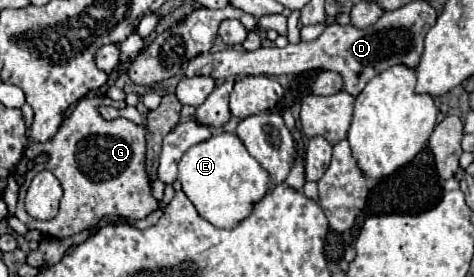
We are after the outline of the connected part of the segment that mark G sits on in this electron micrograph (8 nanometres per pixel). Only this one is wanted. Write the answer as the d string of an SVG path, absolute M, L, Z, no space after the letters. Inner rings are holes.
M86 96L66 116L54 138L50 138L44 144L32 142L32 146L28 146L28 150L24 152L26 158L34 162L34 166L26 174L24 184L20 186L16 216L30 230L40 230L46 238L64 238L78 234L108 214L140 220L160 208L160 202L150 192L150 180L144 168L146 128L126 118L104 120L98 112L98 106L102 104L116 108L126 106L126 102L114 102L108 96ZM40 170L50 170L52 174L56 174L56 178L64 188L64 196L60 200L60 212L46 222L34 220L24 212L26 188Z

